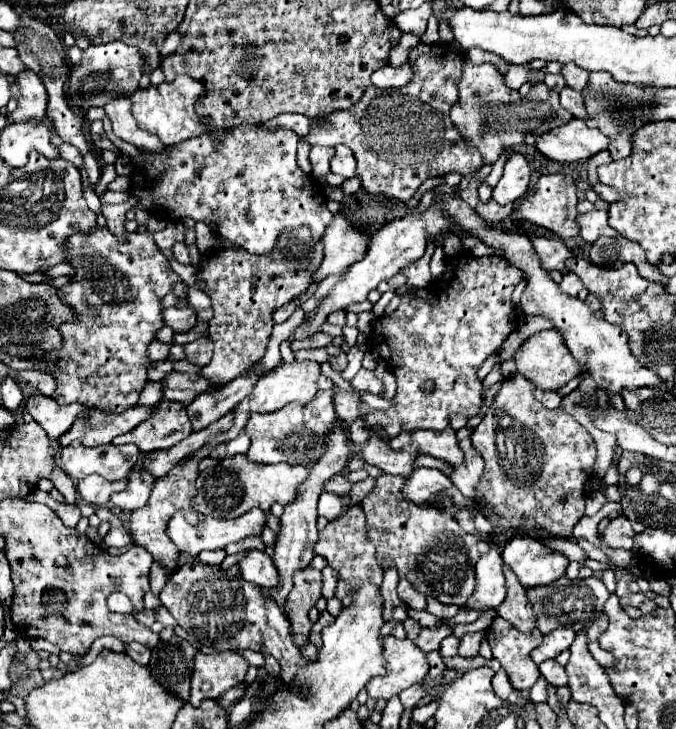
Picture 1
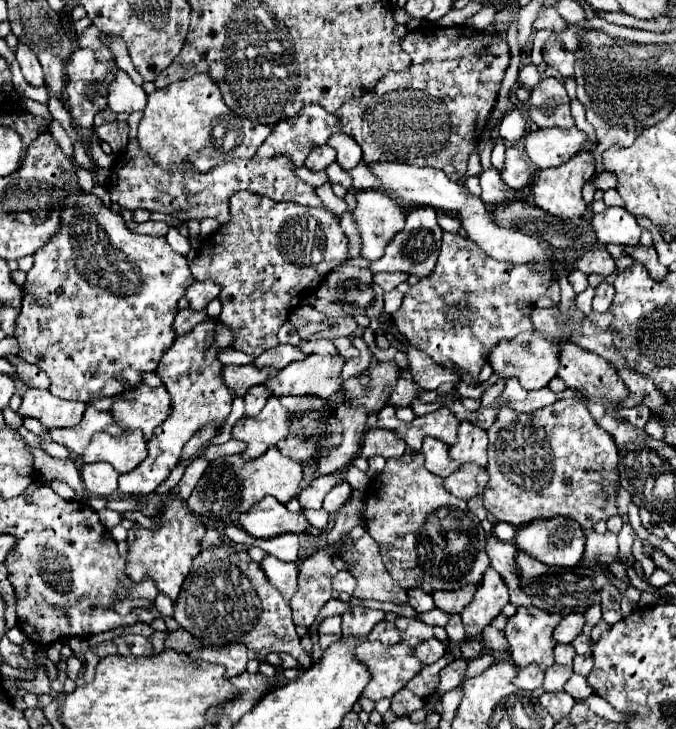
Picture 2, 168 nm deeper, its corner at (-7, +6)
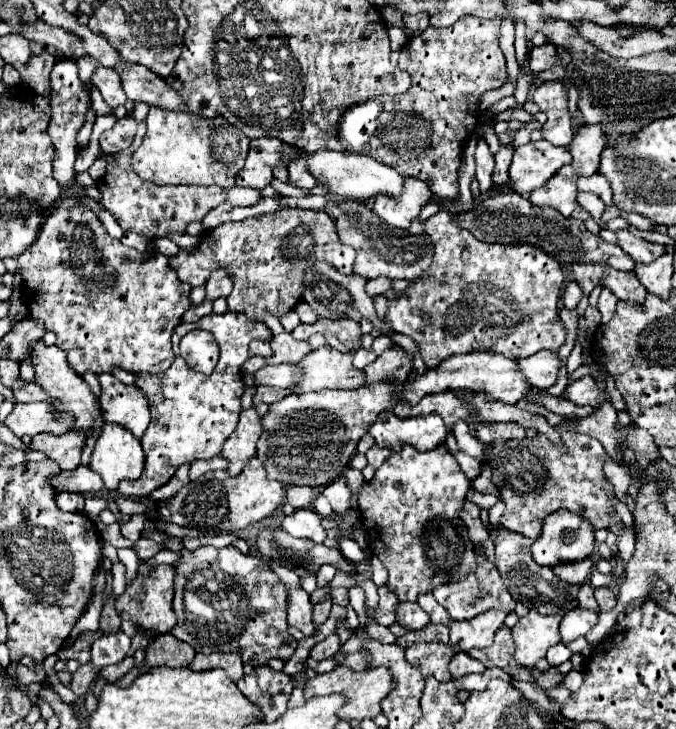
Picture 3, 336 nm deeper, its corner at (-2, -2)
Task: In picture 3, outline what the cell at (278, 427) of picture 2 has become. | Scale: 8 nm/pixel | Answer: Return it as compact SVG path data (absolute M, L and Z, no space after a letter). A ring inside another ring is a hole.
M255 408L243 410L235 432L227 438L221 450L221 456L229 460L227 472L231 476L239 476L239 472L243 472L243 468L247 466L247 460L255 456L257 452L255 444L261 432L263 432L263 426L261 426L261 416L257 414L257 410Z

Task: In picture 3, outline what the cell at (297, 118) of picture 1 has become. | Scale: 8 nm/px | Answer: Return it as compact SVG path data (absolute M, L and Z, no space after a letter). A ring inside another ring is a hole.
M151 106L147 114L147 134L143 144L133 152L133 168L139 178L165 186L165 184L199 184L199 186L233 186L235 176L241 172L249 142L237 128L227 124L223 116L203 118L195 112L165 110Z

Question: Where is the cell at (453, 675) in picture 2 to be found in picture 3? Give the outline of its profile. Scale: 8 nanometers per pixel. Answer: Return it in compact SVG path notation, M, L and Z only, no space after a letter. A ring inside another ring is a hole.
M491 668L491 670L485 670L483 674L467 674L467 676L461 676L461 678L453 678L457 690L483 690L487 686L487 682L491 678L503 678L503 680L511 680L503 670L499 668Z

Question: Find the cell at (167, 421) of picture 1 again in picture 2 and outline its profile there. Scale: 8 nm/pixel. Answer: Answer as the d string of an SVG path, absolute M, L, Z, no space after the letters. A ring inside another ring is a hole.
M146 382L124 388L122 394L112 396L114 420L124 430L142 430L150 440L156 426L170 416L170 396L164 386L150 388Z

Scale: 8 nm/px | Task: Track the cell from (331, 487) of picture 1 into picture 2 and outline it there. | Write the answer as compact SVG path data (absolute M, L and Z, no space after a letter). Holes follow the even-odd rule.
M334 474L312 480L310 486L306 486L298 492L298 502L302 504L302 508L314 508L314 510L322 508L324 496L330 492L330 488L336 486L336 482L338 482L338 478Z

